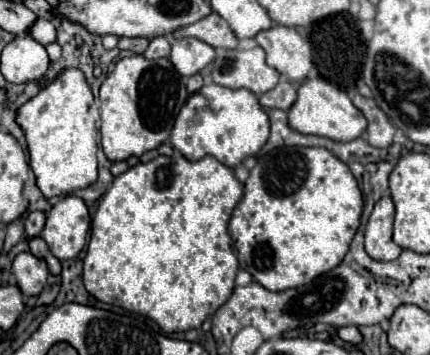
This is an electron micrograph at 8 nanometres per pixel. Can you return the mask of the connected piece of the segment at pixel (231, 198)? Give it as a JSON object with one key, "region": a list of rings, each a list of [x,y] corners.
{"region":[[[175,151],[171,157],[159,155],[149,163],[137,163],[127,169],[113,179],[99,201],[83,261],[85,289],[103,303],[153,319],[165,333],[201,327],[201,323],[231,297],[235,287],[239,261],[227,225],[241,195],[243,185],[237,181],[233,169],[215,157],[189,161]]]}

